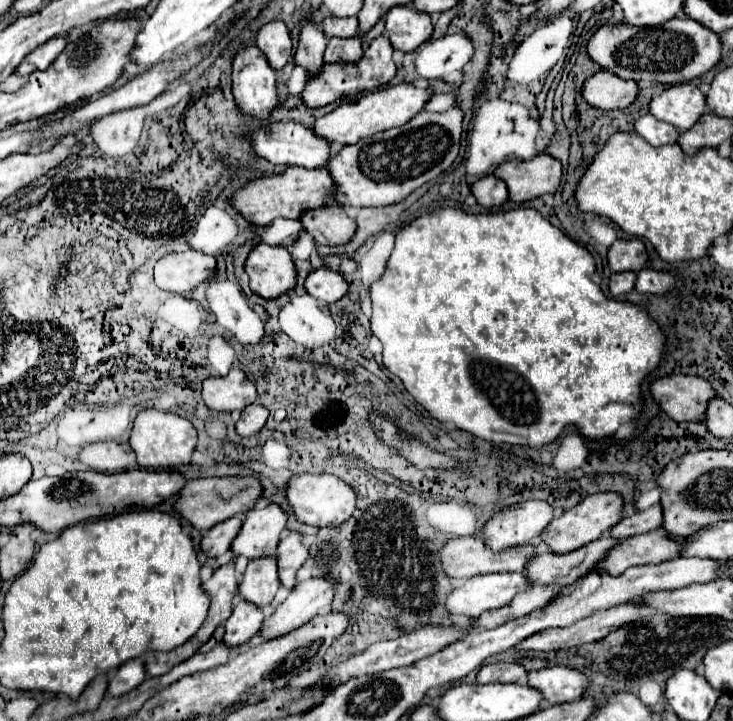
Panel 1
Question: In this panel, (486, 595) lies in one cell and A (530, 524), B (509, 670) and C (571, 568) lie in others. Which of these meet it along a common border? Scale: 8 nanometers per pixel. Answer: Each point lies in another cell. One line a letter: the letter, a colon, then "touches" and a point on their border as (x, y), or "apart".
A: apart
B: apart
C: touches (527, 578)

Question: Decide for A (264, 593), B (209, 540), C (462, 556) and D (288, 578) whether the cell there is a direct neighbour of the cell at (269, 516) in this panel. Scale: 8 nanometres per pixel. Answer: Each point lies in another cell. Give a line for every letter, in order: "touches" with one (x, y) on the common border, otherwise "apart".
A: touches (263, 556)
B: touches (236, 535)
C: apart
D: touches (277, 547)

